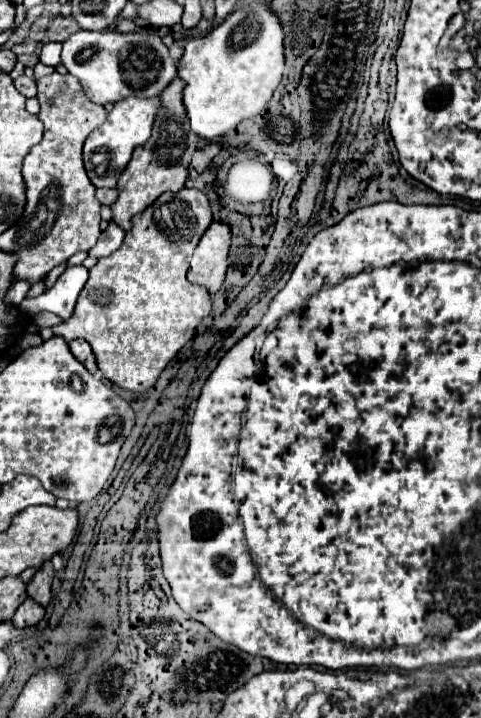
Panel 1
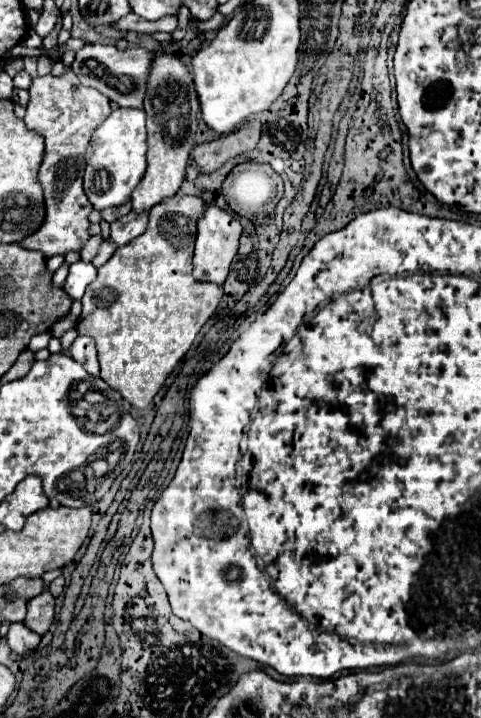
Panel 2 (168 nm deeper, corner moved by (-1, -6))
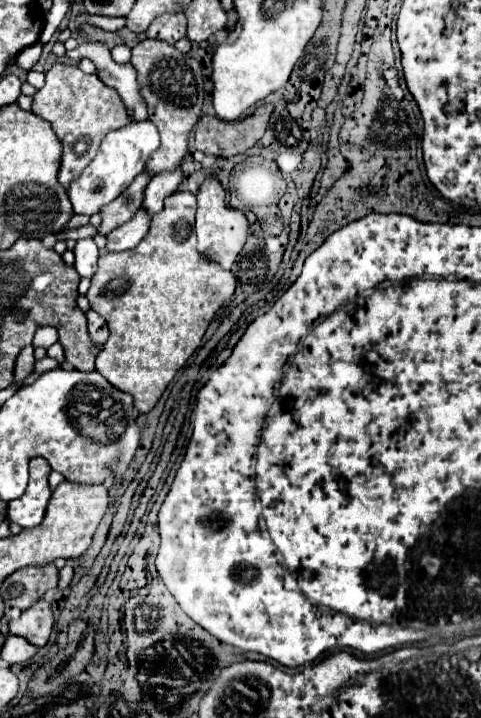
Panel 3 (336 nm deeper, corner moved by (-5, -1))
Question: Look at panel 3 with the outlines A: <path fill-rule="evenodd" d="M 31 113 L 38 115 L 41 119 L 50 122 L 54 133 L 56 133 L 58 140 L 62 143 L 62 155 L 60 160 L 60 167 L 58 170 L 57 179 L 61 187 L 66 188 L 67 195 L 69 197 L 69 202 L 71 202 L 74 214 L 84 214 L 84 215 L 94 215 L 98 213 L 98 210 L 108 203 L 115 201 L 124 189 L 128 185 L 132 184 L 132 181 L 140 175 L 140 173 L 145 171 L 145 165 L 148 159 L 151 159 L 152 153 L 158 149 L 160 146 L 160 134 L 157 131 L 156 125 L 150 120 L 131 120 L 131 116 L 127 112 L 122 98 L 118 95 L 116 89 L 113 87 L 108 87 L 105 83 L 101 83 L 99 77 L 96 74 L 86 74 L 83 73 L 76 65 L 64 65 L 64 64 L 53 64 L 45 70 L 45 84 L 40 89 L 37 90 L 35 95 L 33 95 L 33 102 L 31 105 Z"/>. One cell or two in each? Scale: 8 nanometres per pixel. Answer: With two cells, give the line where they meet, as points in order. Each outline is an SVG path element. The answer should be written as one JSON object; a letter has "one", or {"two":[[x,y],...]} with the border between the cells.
{"A":{"two":[[130,120],[122,126],[110,130],[101,139],[91,161],[68,189]]}}

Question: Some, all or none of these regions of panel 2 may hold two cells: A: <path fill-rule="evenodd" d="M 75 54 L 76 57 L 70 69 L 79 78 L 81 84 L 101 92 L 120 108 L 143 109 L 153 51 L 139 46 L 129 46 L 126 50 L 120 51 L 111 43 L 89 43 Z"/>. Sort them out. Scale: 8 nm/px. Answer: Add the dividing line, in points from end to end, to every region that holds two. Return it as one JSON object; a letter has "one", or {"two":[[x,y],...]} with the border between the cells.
{"A":"one"}

